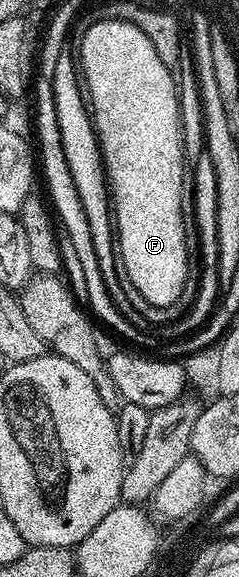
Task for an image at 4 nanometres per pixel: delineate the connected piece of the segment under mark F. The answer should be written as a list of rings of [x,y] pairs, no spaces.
[[[102,18],[82,29],[81,35],[78,63],[103,153],[119,253],[137,294],[152,309],[161,310],[177,302],[187,273],[185,230],[181,230],[183,137],[177,80],[157,58],[153,42],[128,20]]]

